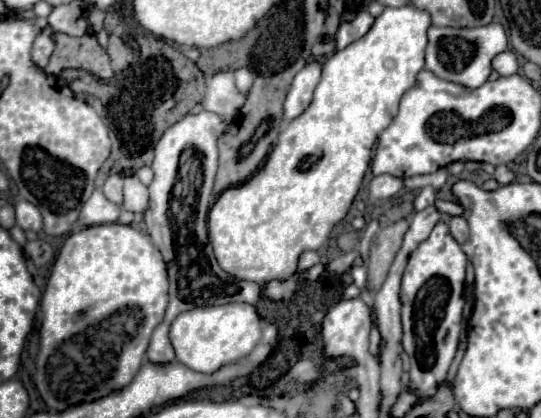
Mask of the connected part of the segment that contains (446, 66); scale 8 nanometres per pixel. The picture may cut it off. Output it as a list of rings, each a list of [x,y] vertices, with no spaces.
[[[492,21],[480,27],[432,27],[428,31],[428,47],[426,47],[426,69],[432,71],[436,77],[466,85],[476,89],[484,85],[490,77],[492,59],[504,51],[508,51],[508,37],[502,23]]]

